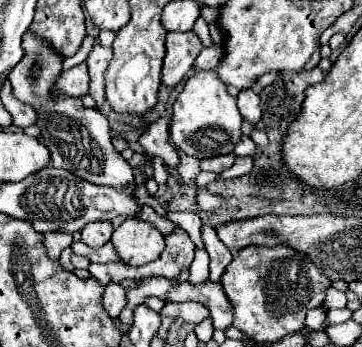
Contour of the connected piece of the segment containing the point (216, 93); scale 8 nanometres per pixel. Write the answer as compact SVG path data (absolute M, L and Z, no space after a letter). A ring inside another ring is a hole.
M196 71L184 85L176 103L172 105L172 119L168 125L170 141L182 153L196 159L216 157L232 153L238 145L242 131L242 115L236 107L236 97L226 89L226 83L216 75L216 71Z

